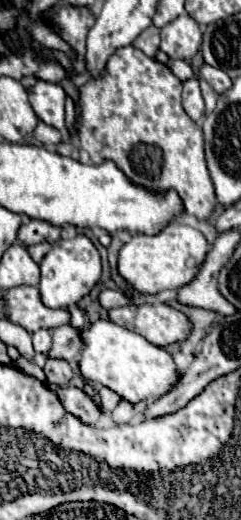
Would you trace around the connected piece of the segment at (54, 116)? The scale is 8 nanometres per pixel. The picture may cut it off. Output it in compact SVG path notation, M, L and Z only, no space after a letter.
M39 80L29 88L29 102L45 124L65 132L65 90L59 84Z

